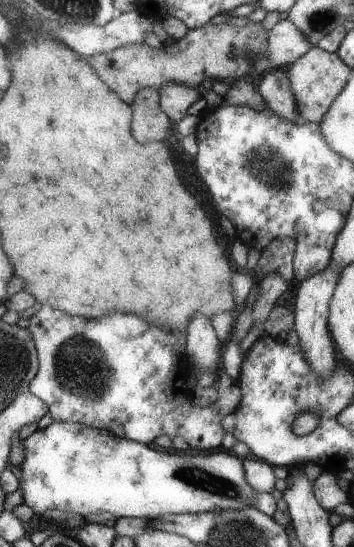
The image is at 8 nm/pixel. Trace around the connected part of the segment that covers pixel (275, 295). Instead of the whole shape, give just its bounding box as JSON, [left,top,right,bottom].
[252,273,288,323]

